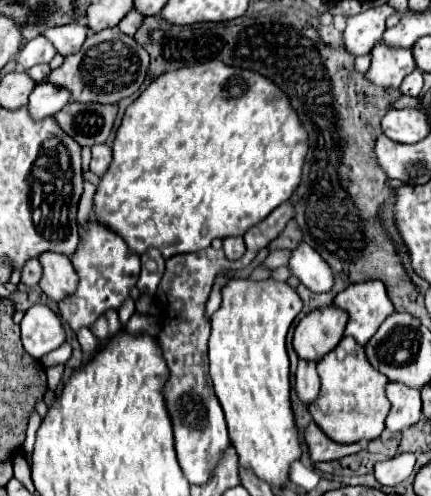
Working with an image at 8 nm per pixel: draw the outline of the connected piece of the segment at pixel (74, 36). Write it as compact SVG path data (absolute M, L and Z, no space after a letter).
M70 23L70 25L62 25L62 27L52 27L48 31L42 33L60 55L72 55L76 51L80 51L84 39L88 37L88 27L80 25L80 23Z

